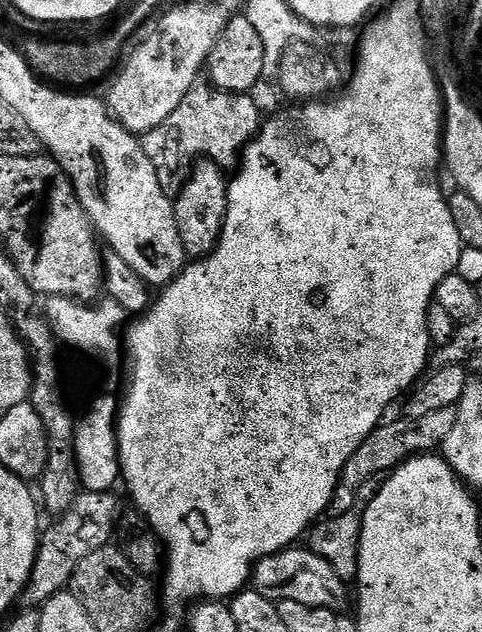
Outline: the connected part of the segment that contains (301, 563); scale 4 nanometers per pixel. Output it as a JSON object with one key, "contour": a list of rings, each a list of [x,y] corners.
{"contour":[[[296,549],[279,550],[277,554],[266,556],[261,562],[256,563],[250,573],[251,589],[271,598],[275,603],[294,600],[294,604],[339,611],[339,606],[347,598],[349,601],[350,594],[349,591],[348,594],[344,591],[344,582],[336,575],[336,568],[324,558],[312,553],[311,549]]]}

